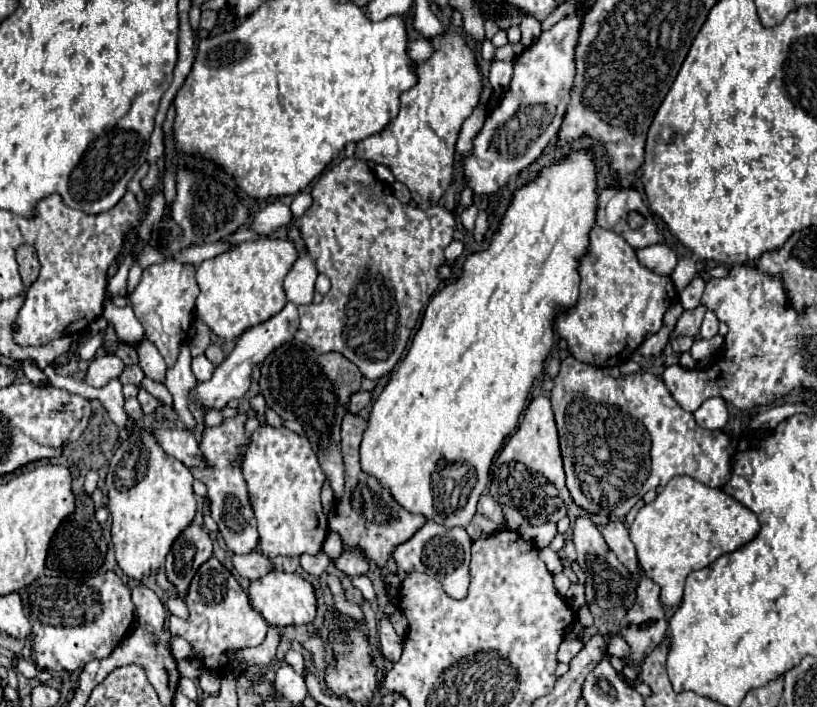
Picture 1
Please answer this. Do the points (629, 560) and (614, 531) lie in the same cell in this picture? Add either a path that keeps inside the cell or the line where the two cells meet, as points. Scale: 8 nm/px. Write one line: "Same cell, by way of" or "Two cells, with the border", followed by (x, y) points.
Same cell, by way of (626, 558)

